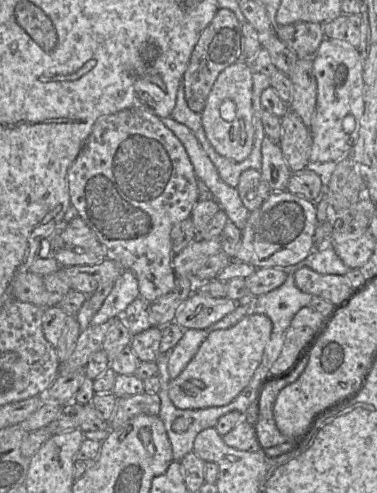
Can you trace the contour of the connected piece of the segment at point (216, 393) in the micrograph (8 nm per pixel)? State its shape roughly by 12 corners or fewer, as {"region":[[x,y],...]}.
{"region":[[263,314],[212,331],[169,397],[178,409],[229,404],[272,333]]}

